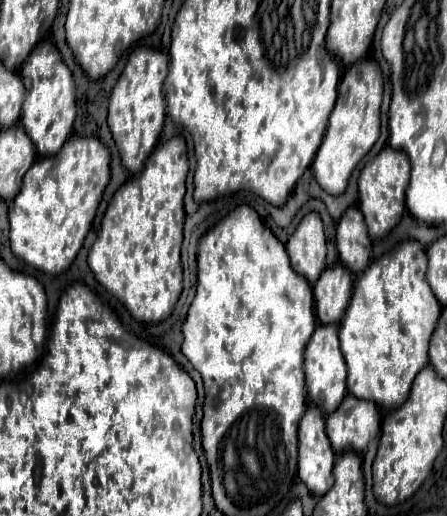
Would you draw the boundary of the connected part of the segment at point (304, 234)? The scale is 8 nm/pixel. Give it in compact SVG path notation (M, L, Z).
M317 213L303 217L291 239L287 241L287 253L291 257L291 267L303 275L309 283L315 283L325 269L327 243L323 233L323 223Z

